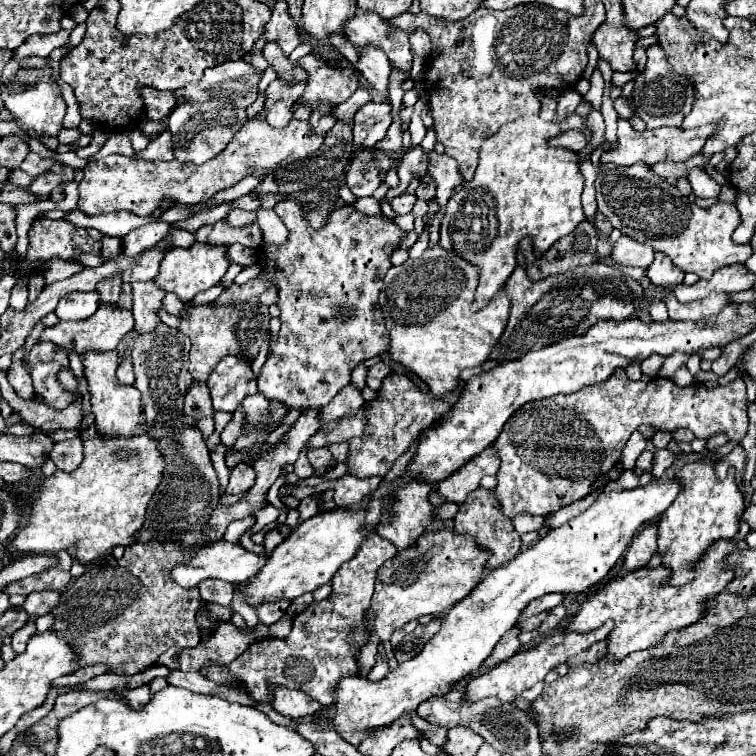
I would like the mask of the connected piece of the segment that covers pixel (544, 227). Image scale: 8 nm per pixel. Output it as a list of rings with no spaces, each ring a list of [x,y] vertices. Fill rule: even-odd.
[[[522,116],[514,122],[504,124],[494,136],[484,142],[474,178],[470,182],[464,182],[446,204],[438,244],[480,266],[480,284],[476,290],[476,302],[472,306],[474,310],[488,306],[492,296],[506,284],[508,276],[516,268],[516,246],[524,236],[534,238],[534,252],[542,256],[556,240],[570,234],[584,220],[584,210],[580,204],[584,176],[580,172],[578,154],[568,148],[550,146],[548,142],[558,134],[558,124],[546,122],[540,116]]]

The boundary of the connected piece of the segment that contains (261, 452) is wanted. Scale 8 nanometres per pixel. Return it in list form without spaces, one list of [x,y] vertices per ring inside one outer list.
[[[258,392],[254,396],[244,398],[242,410],[246,414],[242,434],[238,436],[236,444],[230,450],[238,454],[246,452],[246,458],[242,462],[252,466],[256,460],[266,458],[268,450],[272,450],[272,446],[264,448],[264,444],[268,442],[268,432],[276,430],[282,424],[290,408],[284,406],[282,402],[266,400],[264,394]]]

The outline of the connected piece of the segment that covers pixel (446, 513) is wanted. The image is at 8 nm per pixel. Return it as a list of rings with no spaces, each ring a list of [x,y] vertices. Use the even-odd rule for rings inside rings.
[[[444,502],[444,504],[438,506],[438,510],[436,510],[436,520],[454,518],[456,512],[458,512],[458,504],[456,504],[456,502]]]

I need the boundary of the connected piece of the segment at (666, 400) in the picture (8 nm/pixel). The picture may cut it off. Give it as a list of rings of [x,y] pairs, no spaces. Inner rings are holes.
[[[616,370],[616,374],[608,378],[608,382],[602,382],[600,386],[590,386],[588,390],[578,390],[574,394],[560,394],[536,400],[524,404],[510,416],[498,440],[494,442],[494,448],[502,458],[500,470],[496,474],[498,478],[496,496],[500,498],[502,510],[508,518],[514,518],[522,512],[534,516],[554,514],[556,510],[584,498],[590,492],[592,484],[620,462],[626,440],[640,424],[650,424],[652,428],[666,432],[688,428],[694,432],[696,438],[712,438],[720,432],[726,432],[730,440],[740,442],[748,430],[746,406],[748,406],[746,386],[740,378],[736,378],[726,386],[710,390],[702,384],[678,386],[670,378],[654,378],[648,384],[632,382],[624,370]]]

